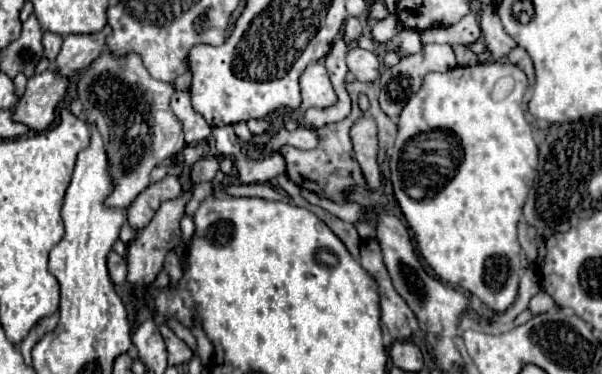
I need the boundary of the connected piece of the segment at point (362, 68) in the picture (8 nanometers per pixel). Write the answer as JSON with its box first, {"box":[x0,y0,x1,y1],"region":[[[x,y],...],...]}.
{"box":[347,46,379,82],"region":[[[357,46],[349,50],[347,66],[349,66],[349,72],[359,82],[373,82],[373,80],[379,78],[379,60],[375,58],[375,54],[361,50]]]}

